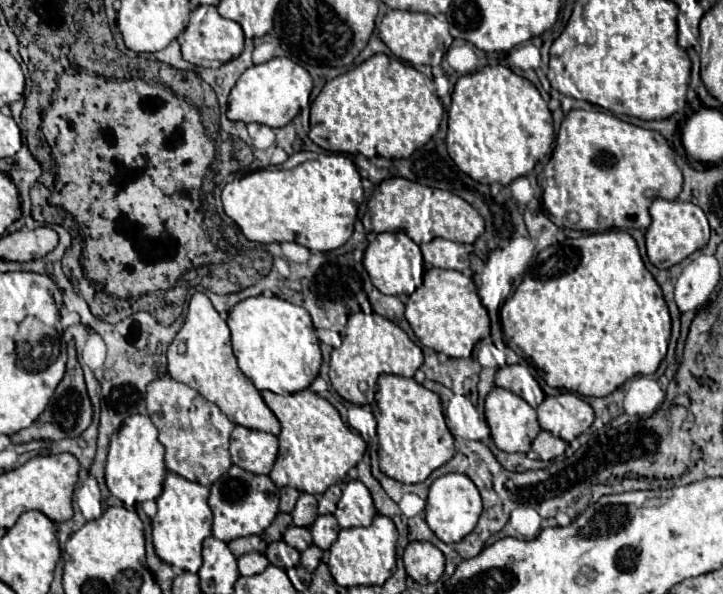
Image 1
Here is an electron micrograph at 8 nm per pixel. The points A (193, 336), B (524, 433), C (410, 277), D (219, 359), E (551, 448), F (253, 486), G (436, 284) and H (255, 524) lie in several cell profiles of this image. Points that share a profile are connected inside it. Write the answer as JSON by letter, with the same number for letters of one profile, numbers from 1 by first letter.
{"A":1,"B":2,"C":3,"D":1,"E":4,"F":5,"G":6,"H":5}

